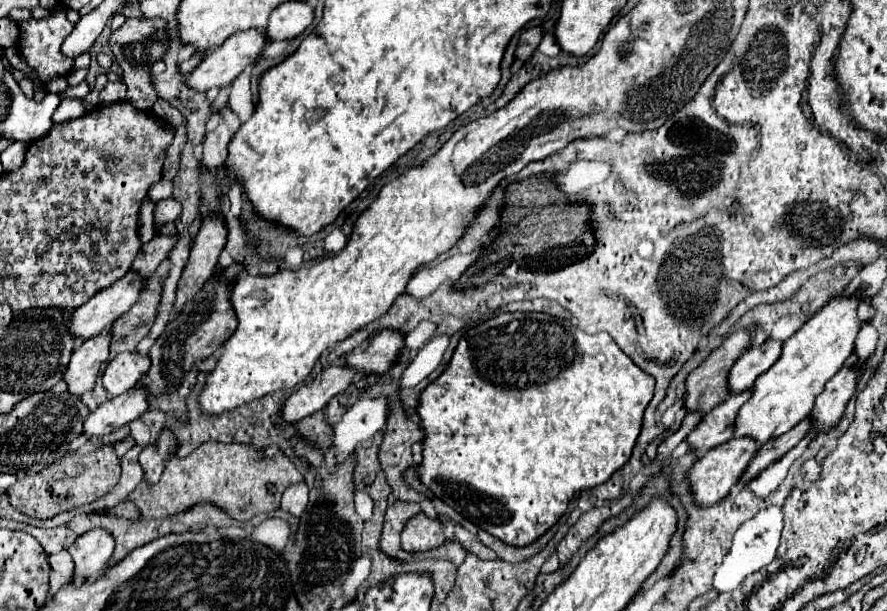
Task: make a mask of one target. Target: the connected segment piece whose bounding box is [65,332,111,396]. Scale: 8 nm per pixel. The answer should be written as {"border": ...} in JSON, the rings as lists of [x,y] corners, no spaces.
{"border":[[[111,332],[97,334],[97,338],[89,338],[89,342],[81,342],[65,372],[65,382],[69,384],[71,394],[85,394],[93,390],[95,378],[99,374],[99,366],[109,358]]]}

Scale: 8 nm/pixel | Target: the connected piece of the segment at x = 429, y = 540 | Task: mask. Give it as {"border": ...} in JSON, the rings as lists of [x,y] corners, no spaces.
{"border":[[[415,514],[409,518],[401,532],[401,546],[407,552],[425,552],[441,546],[441,542],[445,542],[443,524],[437,518],[429,518],[425,514]]]}

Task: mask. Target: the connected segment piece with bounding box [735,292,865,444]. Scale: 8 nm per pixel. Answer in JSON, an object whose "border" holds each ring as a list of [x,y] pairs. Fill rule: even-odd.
{"border":[[[861,292],[833,294],[833,298],[829,298],[827,304],[783,344],[781,358],[767,374],[757,378],[753,384],[753,396],[745,402],[745,406],[741,406],[735,422],[735,436],[751,436],[759,444],[765,444],[771,438],[789,432],[797,422],[801,422],[801,418],[811,414],[815,398],[855,352],[857,334],[865,324],[857,316],[857,308],[863,300],[865,296]]]}

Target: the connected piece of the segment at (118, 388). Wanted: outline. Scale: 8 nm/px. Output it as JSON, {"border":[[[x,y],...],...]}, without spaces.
{"border":[[[139,352],[117,354],[105,368],[103,386],[111,396],[119,396],[137,386],[137,382],[149,372],[149,366],[149,356]]]}

